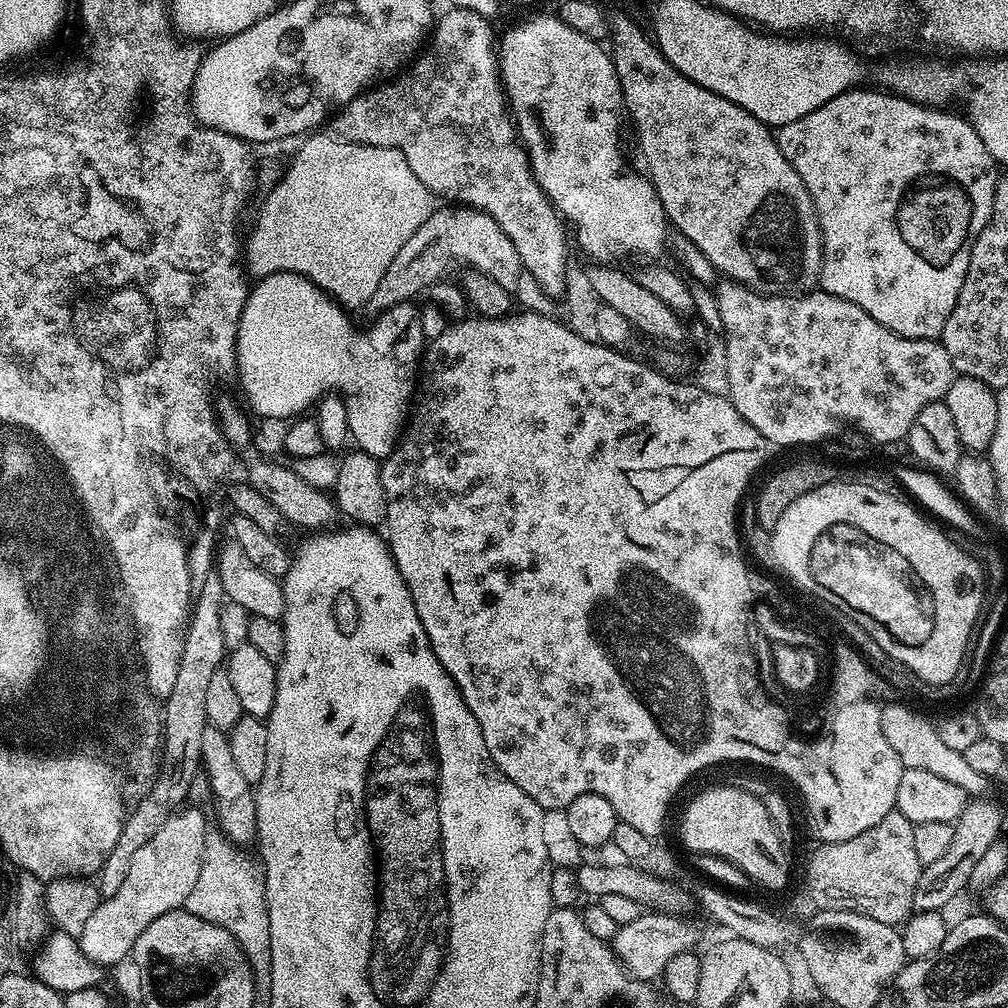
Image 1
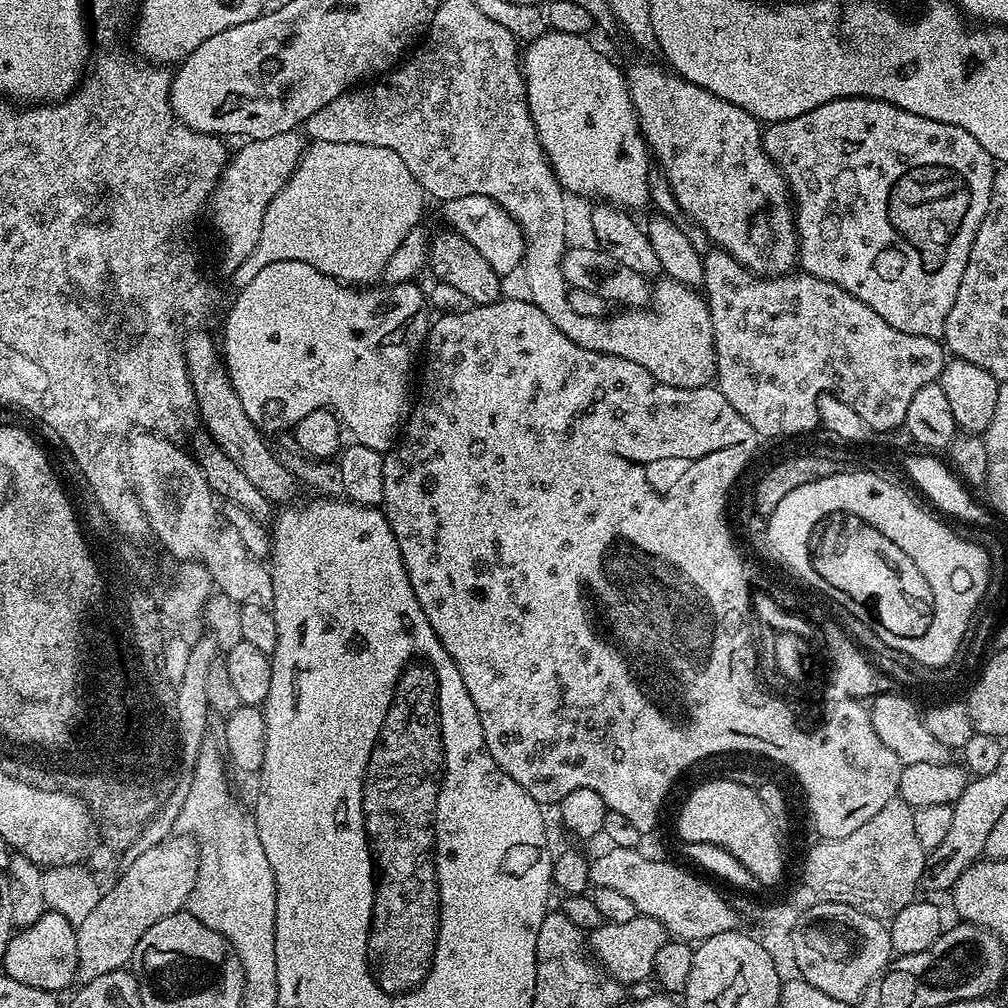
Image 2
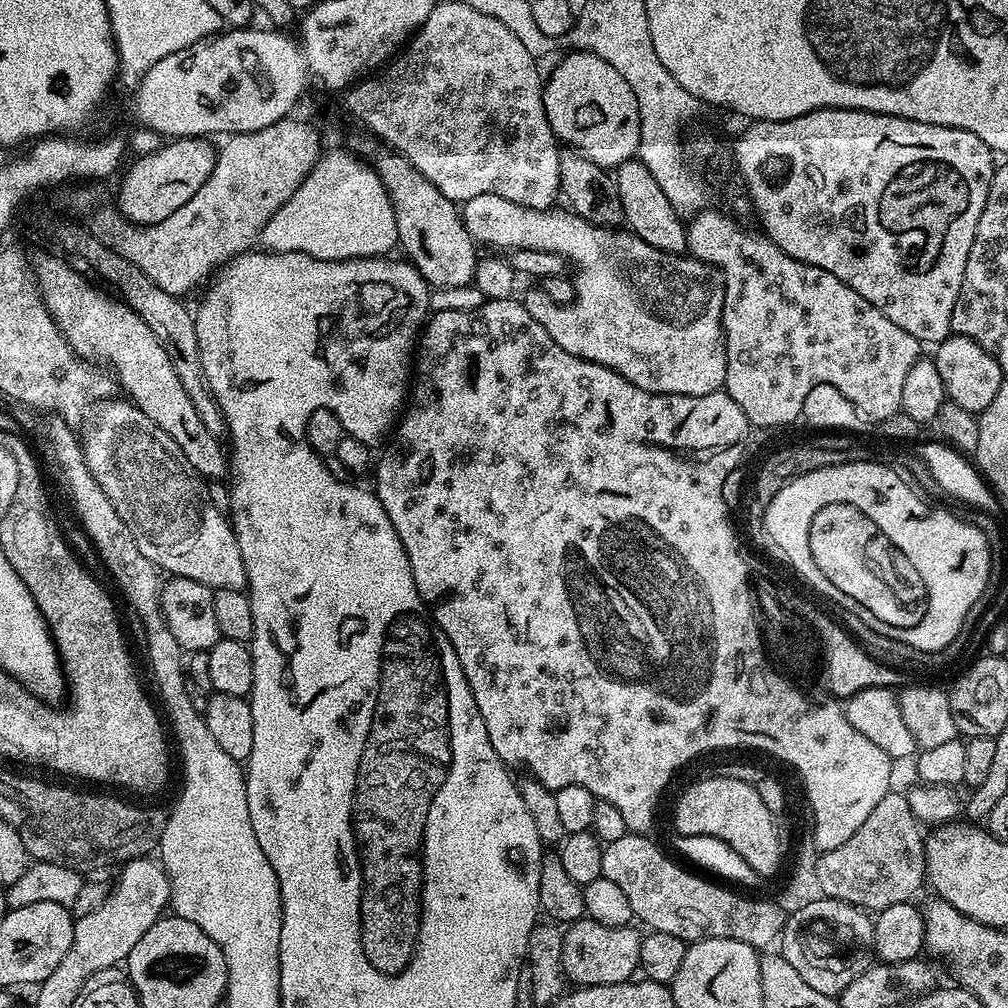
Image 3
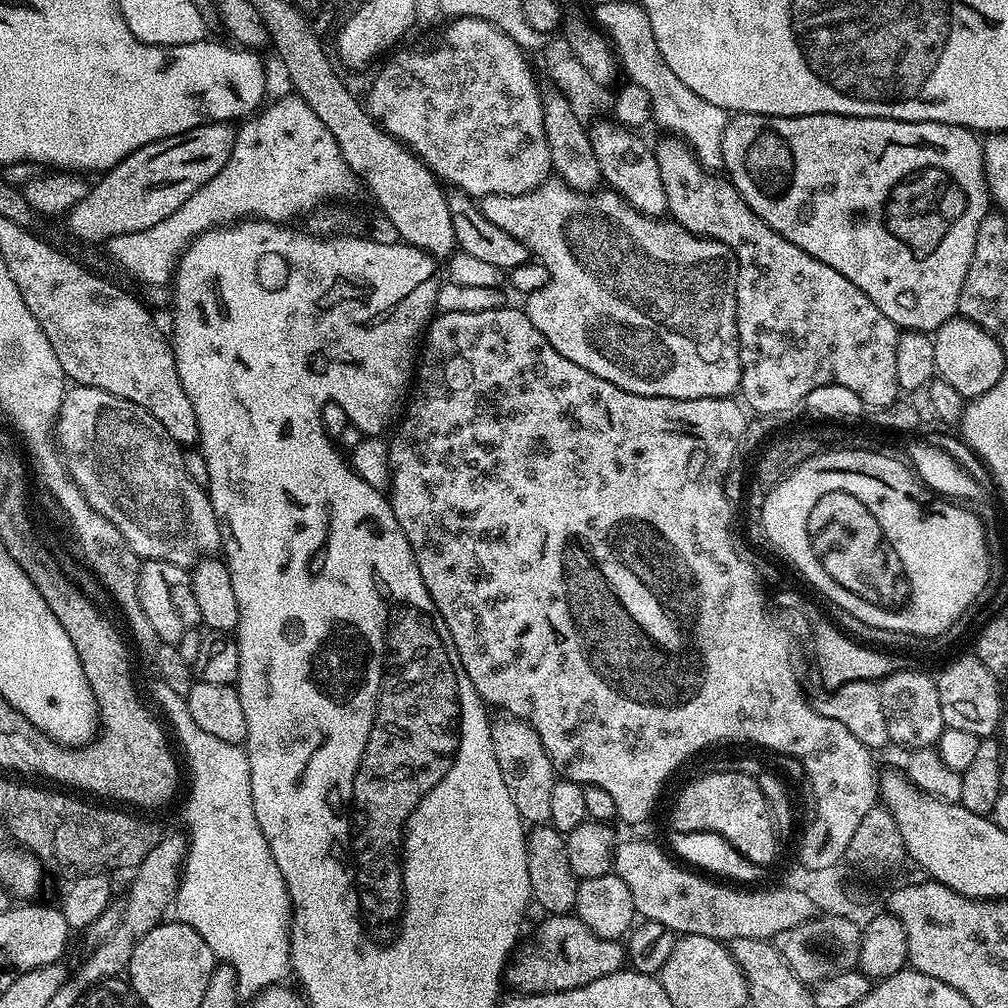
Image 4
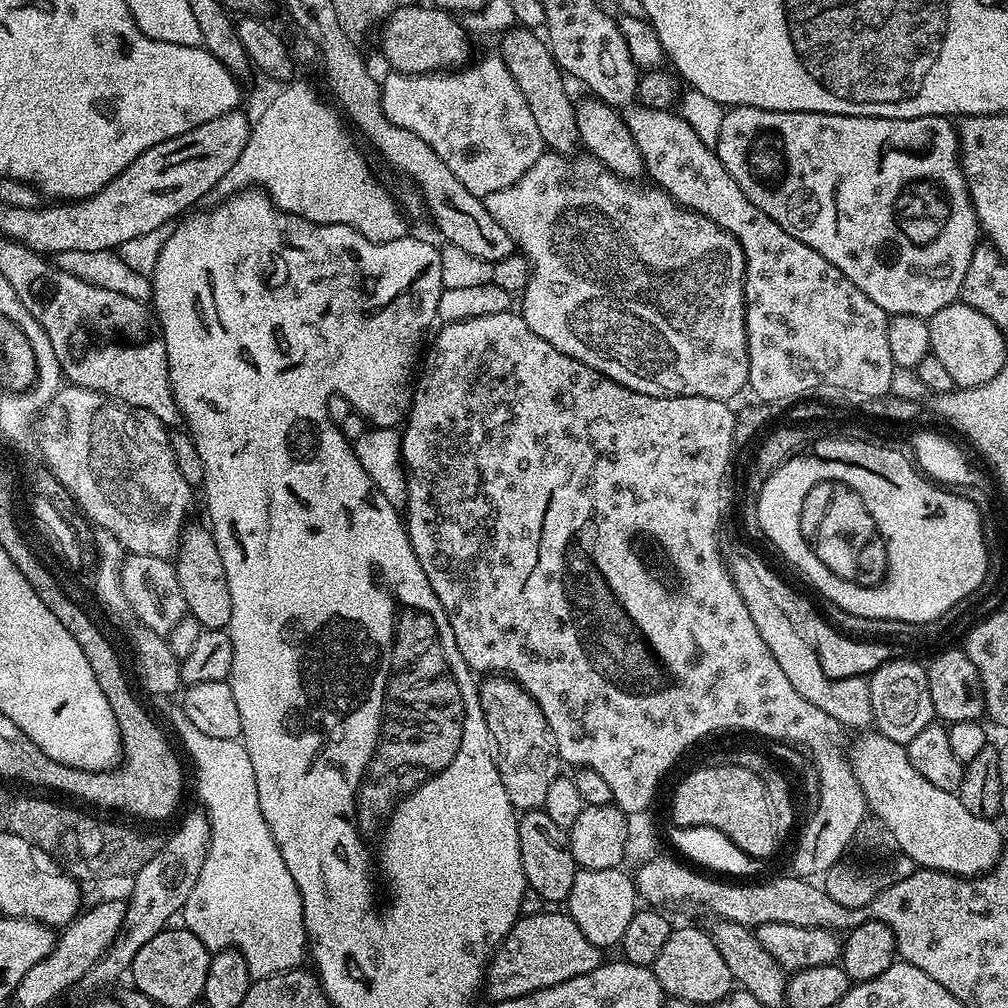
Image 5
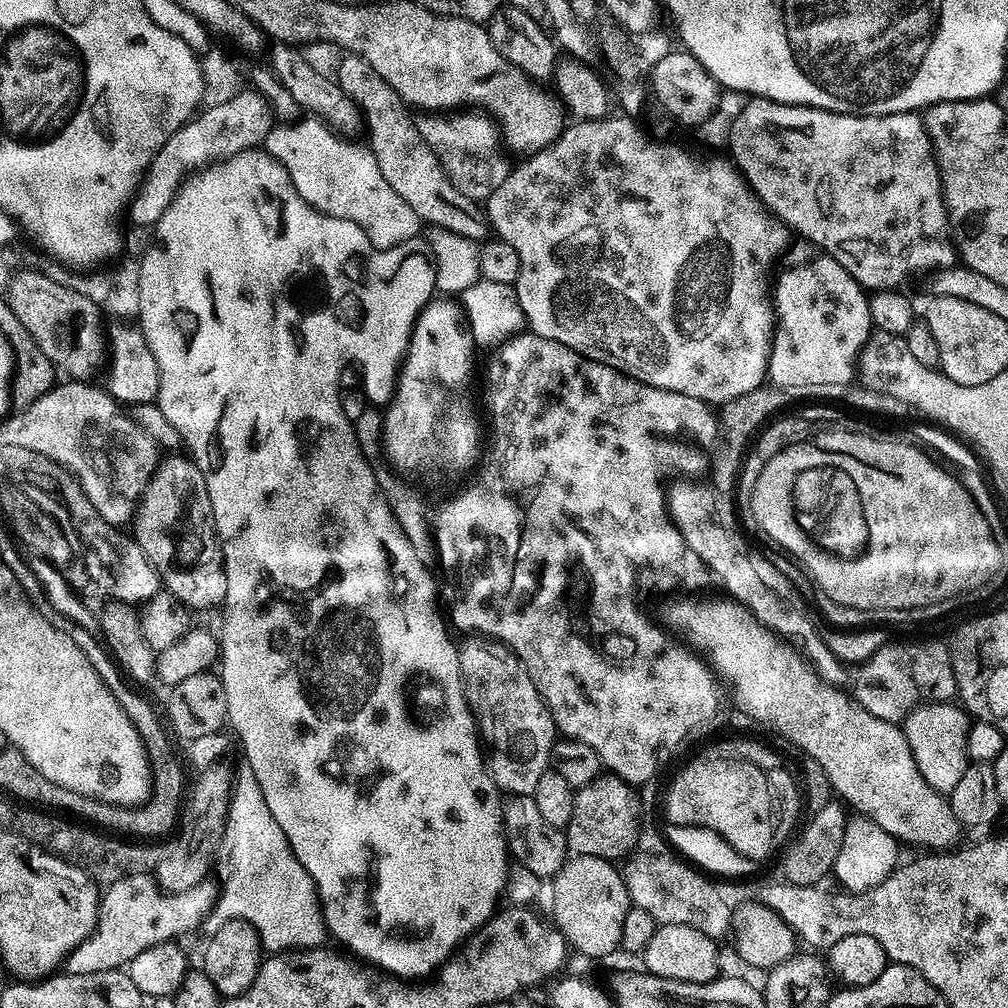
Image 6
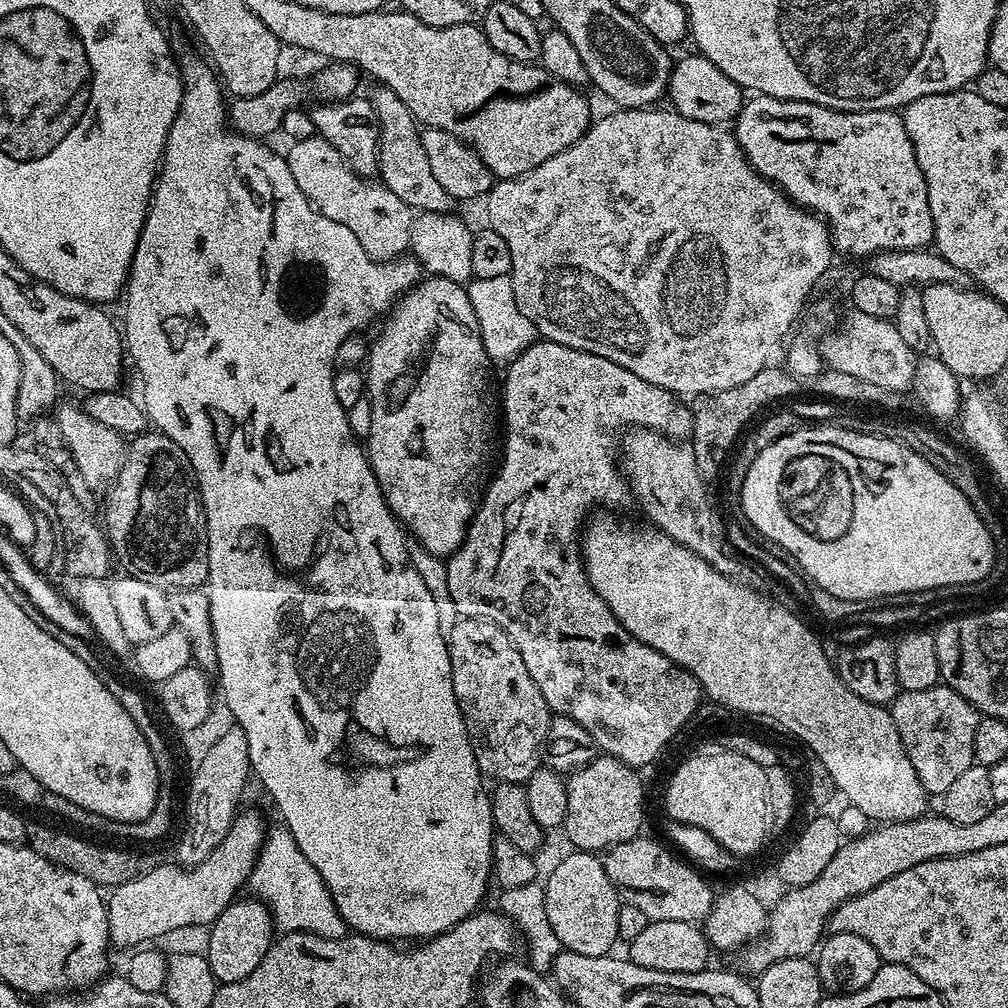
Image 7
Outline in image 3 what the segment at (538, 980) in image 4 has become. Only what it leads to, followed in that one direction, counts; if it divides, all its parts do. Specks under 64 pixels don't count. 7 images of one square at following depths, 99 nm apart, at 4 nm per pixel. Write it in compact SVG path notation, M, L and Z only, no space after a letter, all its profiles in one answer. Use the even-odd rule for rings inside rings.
M587 918L575 920L567 925L562 942L562 966L564 975L576 986L610 986L611 984L626 984L637 975L640 966L641 933L635 932L635 927L611 928Z

